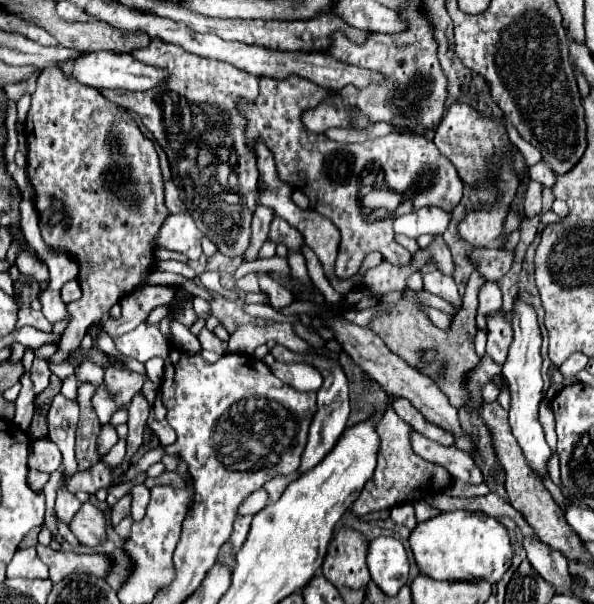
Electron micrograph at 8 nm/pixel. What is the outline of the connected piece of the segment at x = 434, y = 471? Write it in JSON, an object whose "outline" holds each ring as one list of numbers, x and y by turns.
{"outline":[[387,405,381,423,377,425,377,433,381,439,379,453,377,453,377,467,373,477,365,483,359,499,351,505,353,515,365,515,371,511,381,511,381,509,391,509,397,503,407,503,407,501,417,501,417,499,427,499,433,495,443,493,449,483,453,481,451,475,435,463,429,463,415,455,411,451,409,443,409,425,397,417,397,413]]}

